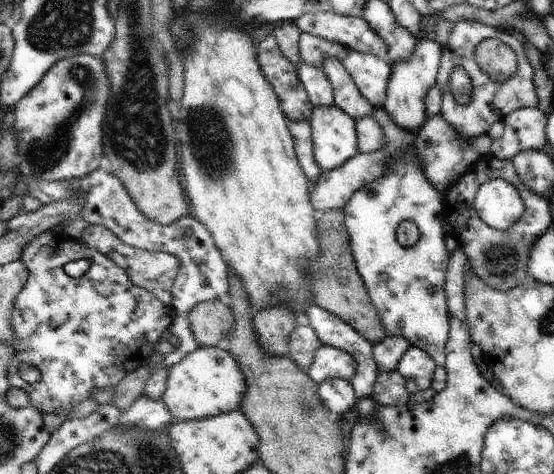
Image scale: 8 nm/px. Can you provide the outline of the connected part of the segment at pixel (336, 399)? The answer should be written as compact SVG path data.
M331 378L323 380L318 387L322 404L338 418L356 404L354 387L348 379Z

